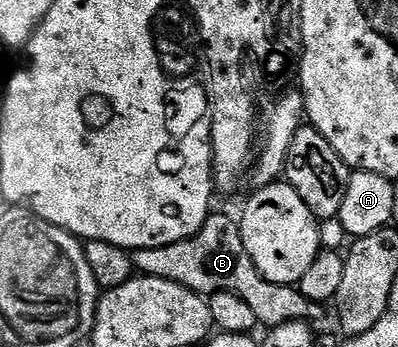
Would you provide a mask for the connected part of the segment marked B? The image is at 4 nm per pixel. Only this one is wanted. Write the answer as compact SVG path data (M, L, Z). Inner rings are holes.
M209 214L196 235L174 245L135 248L131 252L133 268L141 275L174 281L205 297L215 291L234 293L250 305L257 324L264 326L265 323L268 329L283 323L303 323L318 318L322 311L321 304L302 297L295 286L266 281L266 277L258 273L250 253L246 253L239 222L233 216L231 219L228 215L216 214Z

